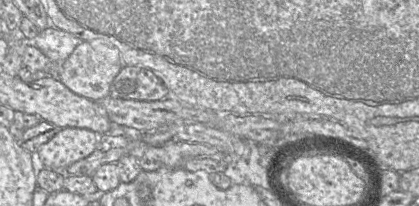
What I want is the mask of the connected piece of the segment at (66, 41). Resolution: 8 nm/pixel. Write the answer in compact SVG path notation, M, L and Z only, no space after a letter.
M49 26L35 38L26 41L26 46L37 47L53 63L63 63L84 41L69 32Z

